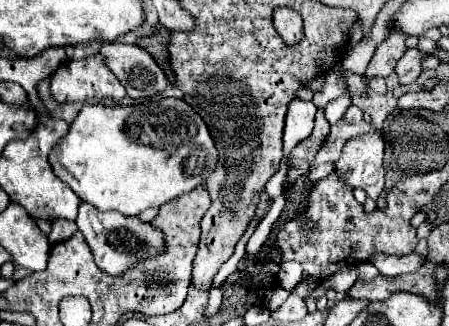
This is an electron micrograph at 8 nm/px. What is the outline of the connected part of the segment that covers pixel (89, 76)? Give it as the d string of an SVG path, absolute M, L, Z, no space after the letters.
M99 55L65 61L51 75L51 93L59 103L71 101L121 101L125 87L119 79L103 65Z

